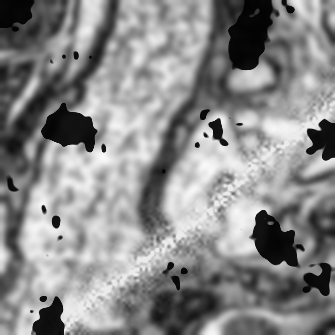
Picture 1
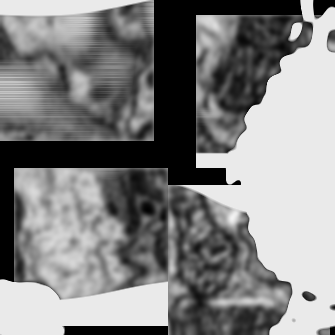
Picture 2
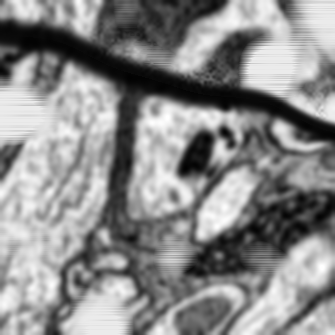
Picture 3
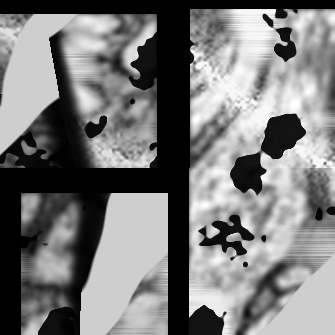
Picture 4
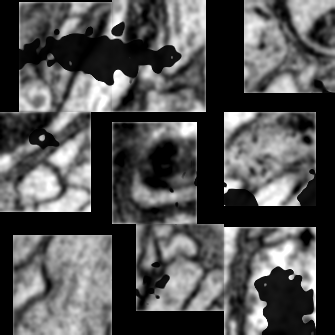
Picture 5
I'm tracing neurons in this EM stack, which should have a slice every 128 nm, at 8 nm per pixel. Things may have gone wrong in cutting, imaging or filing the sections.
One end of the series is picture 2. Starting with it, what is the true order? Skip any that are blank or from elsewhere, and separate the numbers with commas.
2, 1, 4, 3, 5

